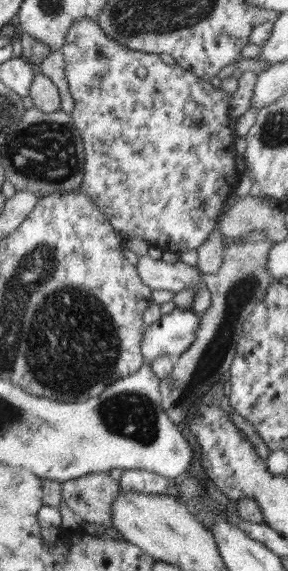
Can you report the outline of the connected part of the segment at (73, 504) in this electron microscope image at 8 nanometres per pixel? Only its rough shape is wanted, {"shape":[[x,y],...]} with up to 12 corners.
{"shape":[[108,472],[62,483],[79,522],[112,526],[121,491]]}

